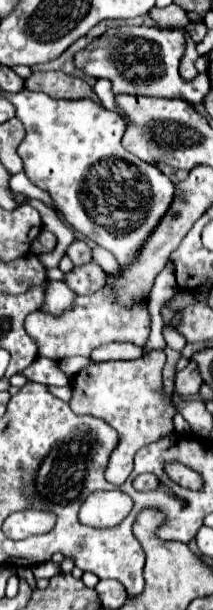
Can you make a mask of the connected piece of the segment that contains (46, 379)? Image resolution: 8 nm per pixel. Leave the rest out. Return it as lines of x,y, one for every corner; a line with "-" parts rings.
38,357
34,363
20,373
31,382
56,387
68,385
68,376
60,370
58,363
46,357

